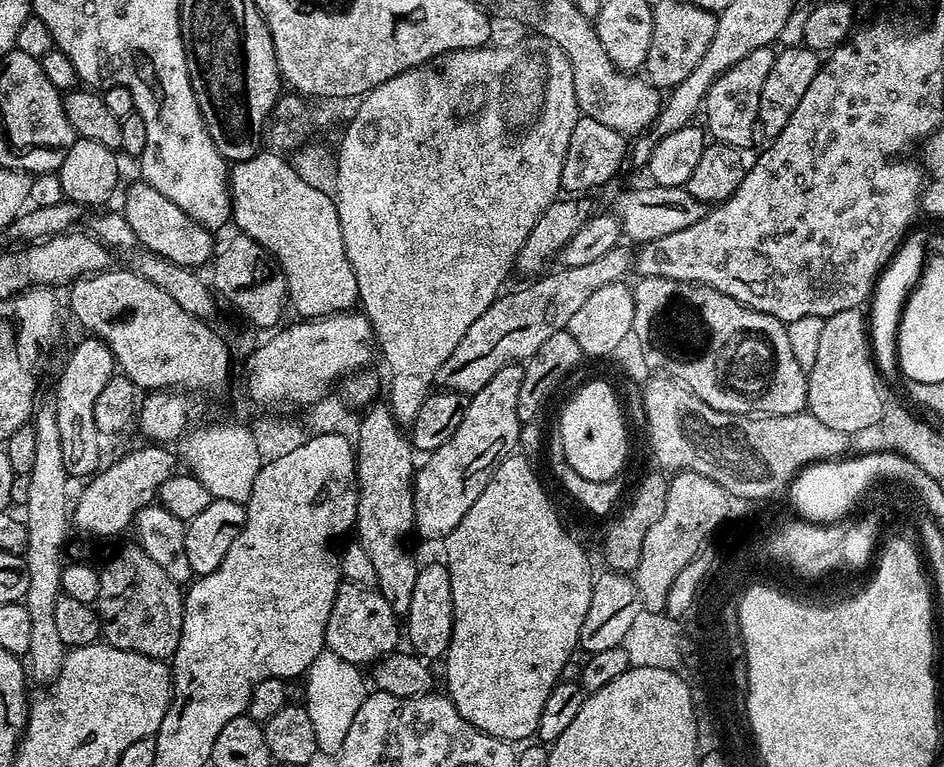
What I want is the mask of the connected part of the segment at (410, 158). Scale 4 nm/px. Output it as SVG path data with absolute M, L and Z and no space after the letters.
M528 34L525 40L520 40L517 44L500 44L497 48L492 47L459 48L457 52L450 52L439 57L438 62L433 63L431 66L410 68L408 71L382 82L374 91L367 93L357 103L361 104L357 106L356 113L353 114L352 121L349 122L348 129L344 132L344 141L341 142L340 152L338 150L338 155L336 156L337 178L334 187L334 199L338 210L338 222L342 226L342 242L346 246L346 258L350 258L350 266L356 264L354 278L360 276L358 280L359 307L364 315L367 316L369 322L372 323L372 329L376 331L379 355L382 360L384 356L389 370L392 371L392 389L388 392L389 398L387 397L386 403L401 426L410 426L414 422L414 418L418 418L418 409L421 408L425 396L433 391L436 371L442 366L442 362L446 362L446 358L450 358L450 354L454 354L454 346L458 346L458 342L462 342L462 334L466 334L466 330L470 330L470 326L474 326L474 322L478 322L478 318L482 318L482 314L486 314L488 307L495 302L497 296L501 295L503 288L500 287L503 286L504 279L511 274L512 268L514 272L514 265L517 263L522 246L526 242L530 230L534 230L534 222L538 222L541 214L552 205L553 200L561 195L560 179L562 178L563 159L566 158L567 147L570 146L570 138L574 132L575 122L582 115L574 94L574 74L570 70L570 58L566 58L566 54L562 54L562 50L555 42L547 40L545 36Z

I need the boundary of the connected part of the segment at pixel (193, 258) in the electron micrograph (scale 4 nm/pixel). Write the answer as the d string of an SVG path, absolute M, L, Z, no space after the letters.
M137 180L126 192L122 214L134 230L137 241L153 255L167 258L176 265L198 268L207 265L214 254L212 248L213 233L196 220L180 210L174 202L166 198L161 191L155 190L143 180Z

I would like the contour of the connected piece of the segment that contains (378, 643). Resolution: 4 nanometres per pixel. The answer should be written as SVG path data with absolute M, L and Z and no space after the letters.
M341 583L334 598L334 606L330 606L330 618L326 622L325 649L338 654L338 658L346 658L346 662L351 664L372 666L401 647L402 624L396 620L399 620L398 613L375 588Z

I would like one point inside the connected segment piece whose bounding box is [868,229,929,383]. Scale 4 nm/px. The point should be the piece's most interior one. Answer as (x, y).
(900, 275)

